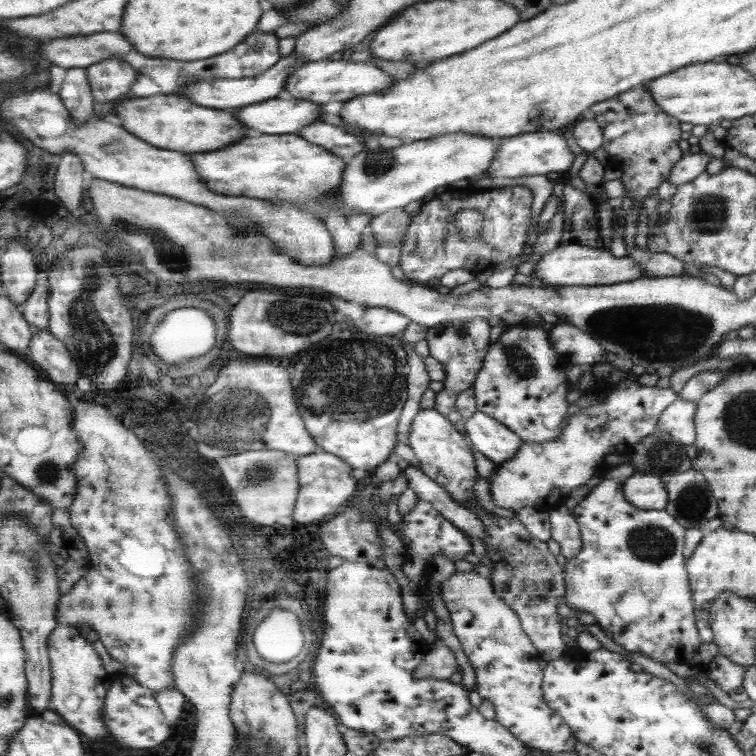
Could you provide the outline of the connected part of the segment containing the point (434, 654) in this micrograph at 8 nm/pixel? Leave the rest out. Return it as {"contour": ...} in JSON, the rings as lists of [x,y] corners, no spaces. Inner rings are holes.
{"contour":[[[440,641],[430,648],[421,664],[422,668],[414,672],[418,672],[422,678],[449,679],[460,668],[454,652]]]}

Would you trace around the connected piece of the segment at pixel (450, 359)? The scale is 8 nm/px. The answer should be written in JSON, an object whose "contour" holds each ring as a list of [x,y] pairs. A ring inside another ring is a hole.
{"contour":[[[472,318],[472,320],[456,320],[448,324],[437,324],[427,330],[425,339],[428,343],[430,356],[439,360],[445,367],[445,379],[443,389],[436,394],[435,409],[442,414],[454,428],[459,431],[465,430],[465,420],[456,407],[458,395],[472,386],[476,375],[482,368],[482,360],[488,350],[488,334],[490,326],[484,318]]]}

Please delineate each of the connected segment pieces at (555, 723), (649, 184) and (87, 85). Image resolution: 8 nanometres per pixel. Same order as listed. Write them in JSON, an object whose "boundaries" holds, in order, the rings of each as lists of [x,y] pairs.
{"boundaries":[[[[457,571],[440,588],[442,600],[450,611],[454,634],[476,673],[476,691],[495,705],[495,721],[529,748],[548,753],[576,751],[573,729],[545,704],[542,652],[538,652],[521,628],[521,619],[515,610],[494,593],[491,581],[474,571]]],[[[650,83],[633,90],[614,96],[613,99],[604,100],[594,104],[590,110],[596,115],[594,121],[603,129],[602,148],[610,155],[609,158],[620,161],[620,171],[626,194],[630,203],[639,202],[637,211],[638,221],[640,211],[644,208],[644,199],[650,191],[657,189],[667,182],[670,171],[682,157],[678,148],[680,142],[680,120],[672,118],[669,114],[662,114],[654,97],[649,92]]],[[[68,69],[60,95],[73,114],[73,122],[78,126],[88,124],[96,118],[96,100],[88,69]]]]}

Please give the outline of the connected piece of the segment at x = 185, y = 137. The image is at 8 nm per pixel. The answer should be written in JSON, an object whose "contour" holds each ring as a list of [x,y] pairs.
{"contour":[[[160,93],[150,98],[132,97],[116,106],[118,116],[128,131],[141,136],[159,148],[188,152],[210,152],[251,136],[250,128],[239,122],[236,109],[210,108],[198,105],[179,94]]]}

